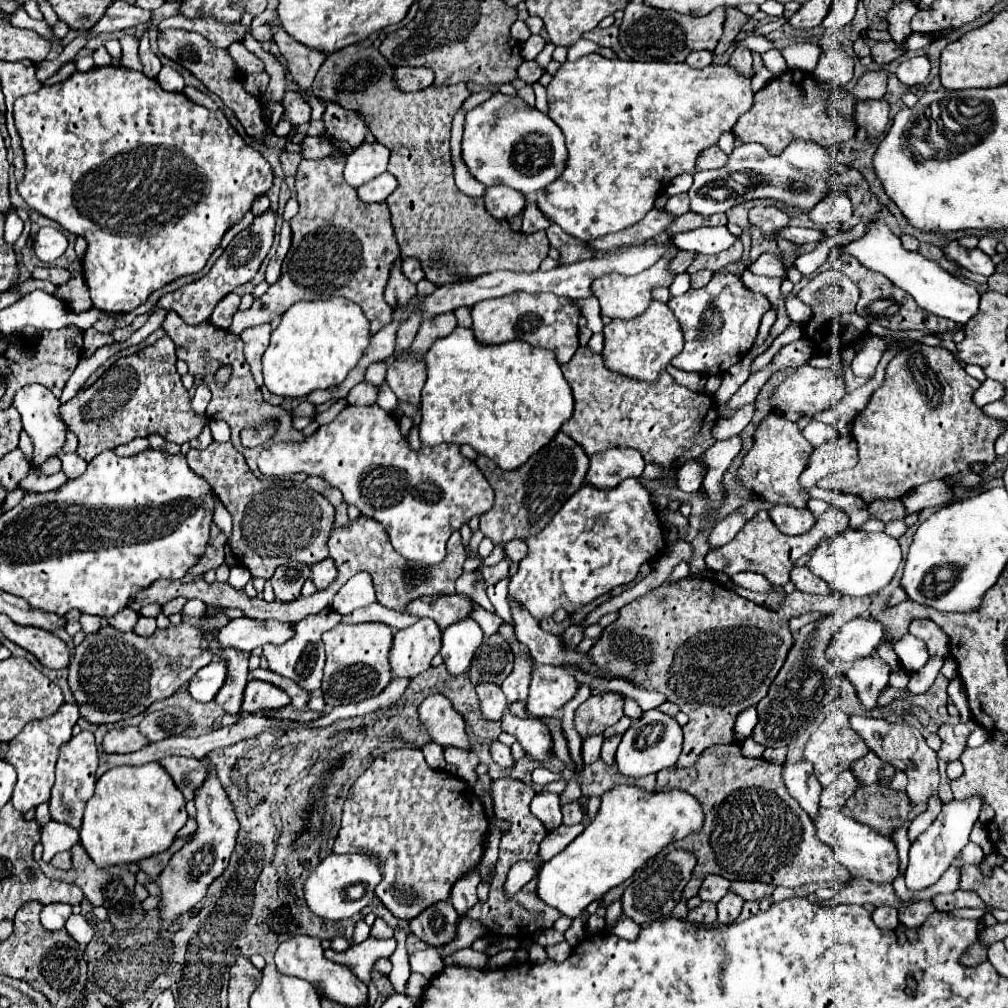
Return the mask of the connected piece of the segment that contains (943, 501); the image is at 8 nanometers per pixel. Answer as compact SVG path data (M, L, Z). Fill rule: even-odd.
M928 481L912 491L908 491L904 497L902 497L902 503L904 503L904 511L906 515L912 515L912 513L920 513L924 509L930 509L930 507L942 507L942 505L948 505L954 501L954 491L948 483L944 481Z

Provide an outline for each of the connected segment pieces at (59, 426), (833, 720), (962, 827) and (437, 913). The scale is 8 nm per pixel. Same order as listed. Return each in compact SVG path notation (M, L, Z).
M28 385L22 387L12 401L12 407L16 407L22 415L22 425L24 431L30 435L32 443L34 443L34 455L32 455L32 463L44 463L48 457L52 457L58 449L62 449L64 439L66 439L66 425L62 423L60 415L58 415L58 407L60 401L44 387L44 385Z
M832 711L824 723L814 731L814 735L808 739L806 747L804 747L804 753L802 757L806 761L810 761L814 765L814 773L816 773L816 779L820 781L822 787L830 785L834 781L834 777L846 769L852 767L854 761L862 759L864 755L868 753L868 747L866 743L858 737L858 733L854 733L848 725L848 715L842 713L842 711Z
M970 795L966 799L952 799L942 805L942 811L934 819L934 823L922 835L918 835L918 839L910 845L910 861L908 861L908 869L904 875L908 889L912 891L926 889L942 877L942 873L950 867L950 863L968 843L968 835L972 833L972 827L978 821L982 803L984 801L980 795Z
M450 901L436 903L428 907L422 915L410 921L410 931L424 943L432 947L444 947L456 939L458 913Z

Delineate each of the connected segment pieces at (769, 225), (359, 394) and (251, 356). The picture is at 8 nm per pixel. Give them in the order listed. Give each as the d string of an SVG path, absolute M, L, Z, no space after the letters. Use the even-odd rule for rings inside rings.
M774 205L772 207L752 207L748 219L752 225L760 227L764 235L770 235L770 237L774 237L774 233L784 229L790 221L790 217Z
M358 383L346 397L346 401L350 405L374 405L378 397L378 387L370 385L370 383Z
M256 325L256 327L248 327L242 331L242 341L244 341L244 353L246 353L246 359L250 363L250 369L252 369L252 375L256 379L256 383L262 387L262 367L260 367L260 359L268 347L268 341L270 341L270 325Z

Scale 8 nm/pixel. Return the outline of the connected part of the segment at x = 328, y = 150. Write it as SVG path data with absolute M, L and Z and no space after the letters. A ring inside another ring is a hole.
M304 137L302 141L302 157L304 159L322 159L326 155L334 155L336 149L330 145L328 139L322 139L322 137Z

